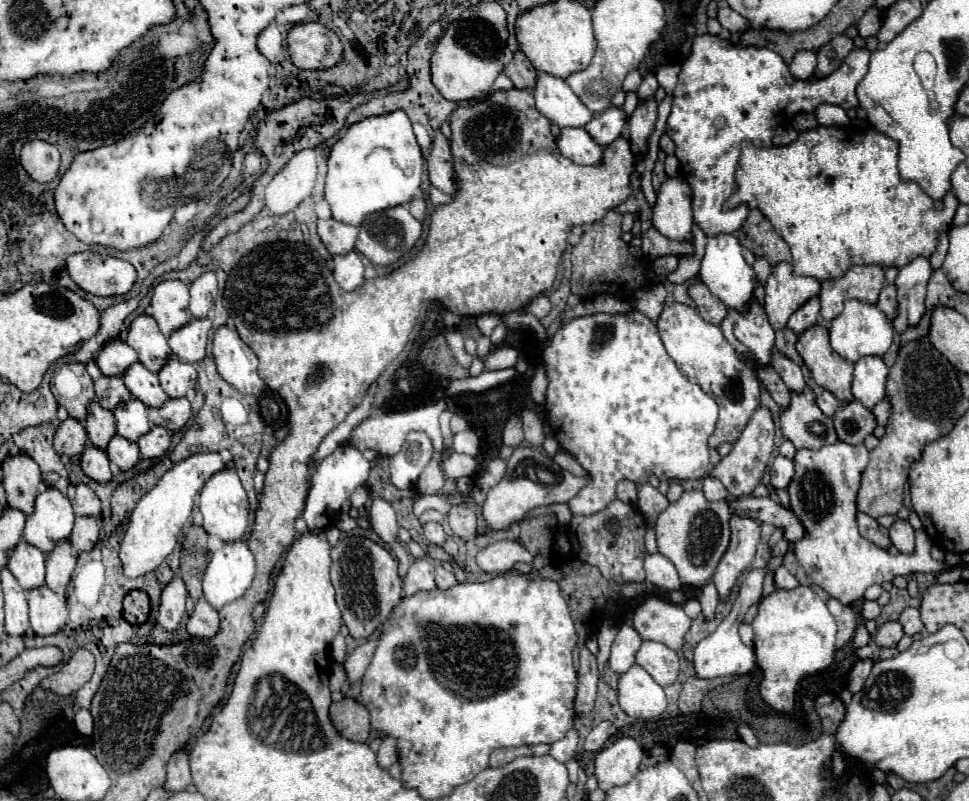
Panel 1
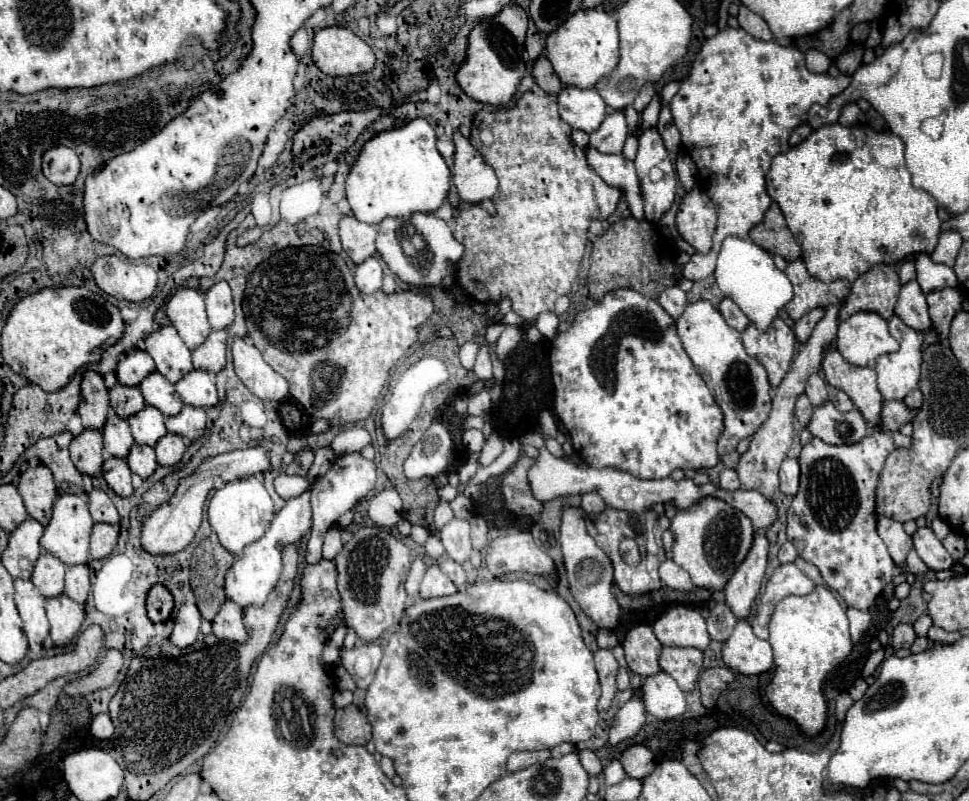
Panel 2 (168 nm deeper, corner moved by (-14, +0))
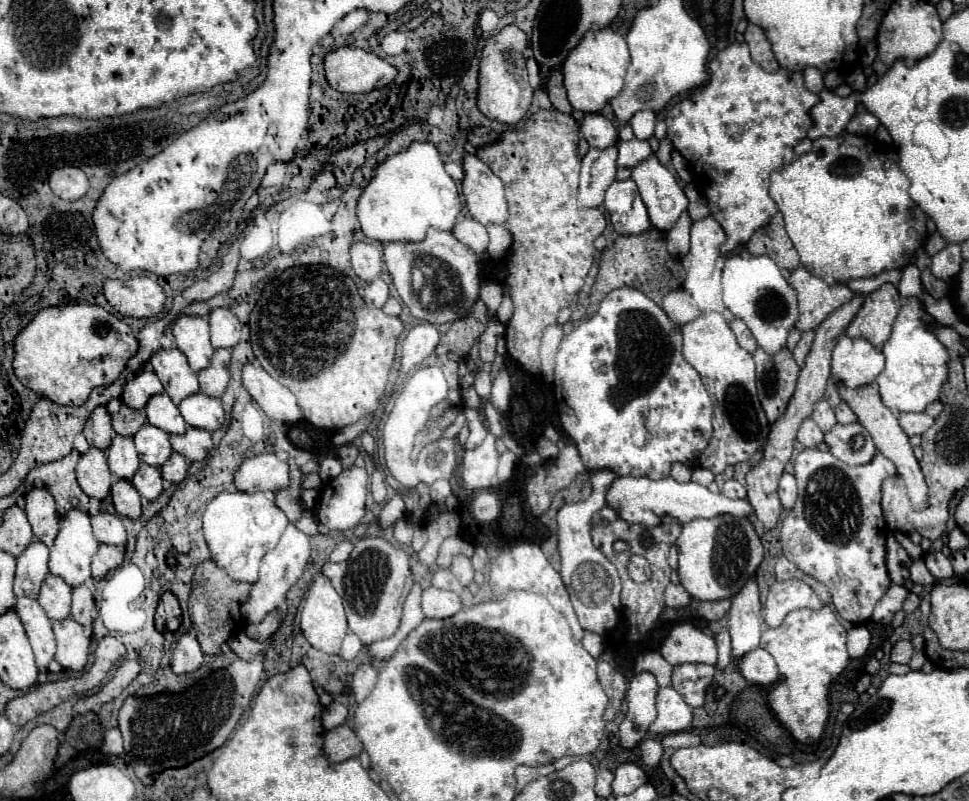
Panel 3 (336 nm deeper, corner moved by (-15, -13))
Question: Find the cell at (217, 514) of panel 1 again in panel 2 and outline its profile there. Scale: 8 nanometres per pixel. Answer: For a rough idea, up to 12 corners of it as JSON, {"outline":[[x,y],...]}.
{"outline":[[256,476],[224,484],[208,504],[222,546],[242,554],[274,518]]}

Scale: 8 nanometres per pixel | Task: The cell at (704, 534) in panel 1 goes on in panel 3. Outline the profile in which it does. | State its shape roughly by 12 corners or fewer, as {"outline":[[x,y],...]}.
{"outline":[[747,517],[681,527],[679,579],[699,601],[733,597],[763,545]]}

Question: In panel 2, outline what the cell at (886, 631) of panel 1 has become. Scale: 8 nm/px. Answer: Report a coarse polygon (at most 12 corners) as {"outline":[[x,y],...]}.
{"outline":[[910,624],[892,632],[892,648],[910,648],[916,634]]}

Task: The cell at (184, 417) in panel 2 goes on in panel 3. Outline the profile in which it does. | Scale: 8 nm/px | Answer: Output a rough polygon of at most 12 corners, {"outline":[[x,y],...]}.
{"outline":[[187,427],[171,435],[171,447],[189,461],[213,449],[209,431]]}

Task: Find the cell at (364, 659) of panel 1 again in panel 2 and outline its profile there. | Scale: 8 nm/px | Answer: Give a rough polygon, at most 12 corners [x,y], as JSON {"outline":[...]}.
{"outline":[[378,644],[340,650],[340,664],[366,690],[382,660]]}

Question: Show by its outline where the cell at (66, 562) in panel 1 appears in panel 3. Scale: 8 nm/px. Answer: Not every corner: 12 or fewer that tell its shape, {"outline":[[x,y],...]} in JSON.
{"outline":[[87,585],[73,589],[71,617],[91,625],[95,599]]}

